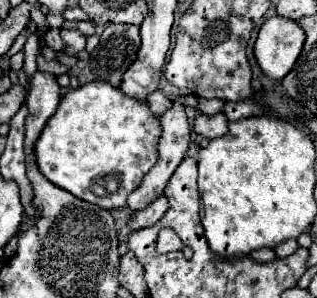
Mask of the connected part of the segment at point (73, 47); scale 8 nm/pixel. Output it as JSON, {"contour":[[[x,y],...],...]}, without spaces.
{"contour":[[[61,28],[61,38],[63,38],[63,42],[65,42],[63,54],[67,54],[67,56],[77,56],[79,52],[85,50],[85,36],[83,36],[81,32]]]}

